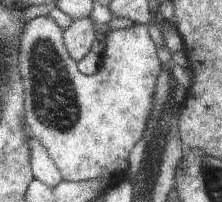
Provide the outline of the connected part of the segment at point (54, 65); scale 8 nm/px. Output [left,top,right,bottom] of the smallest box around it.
[20,16,161,186]

